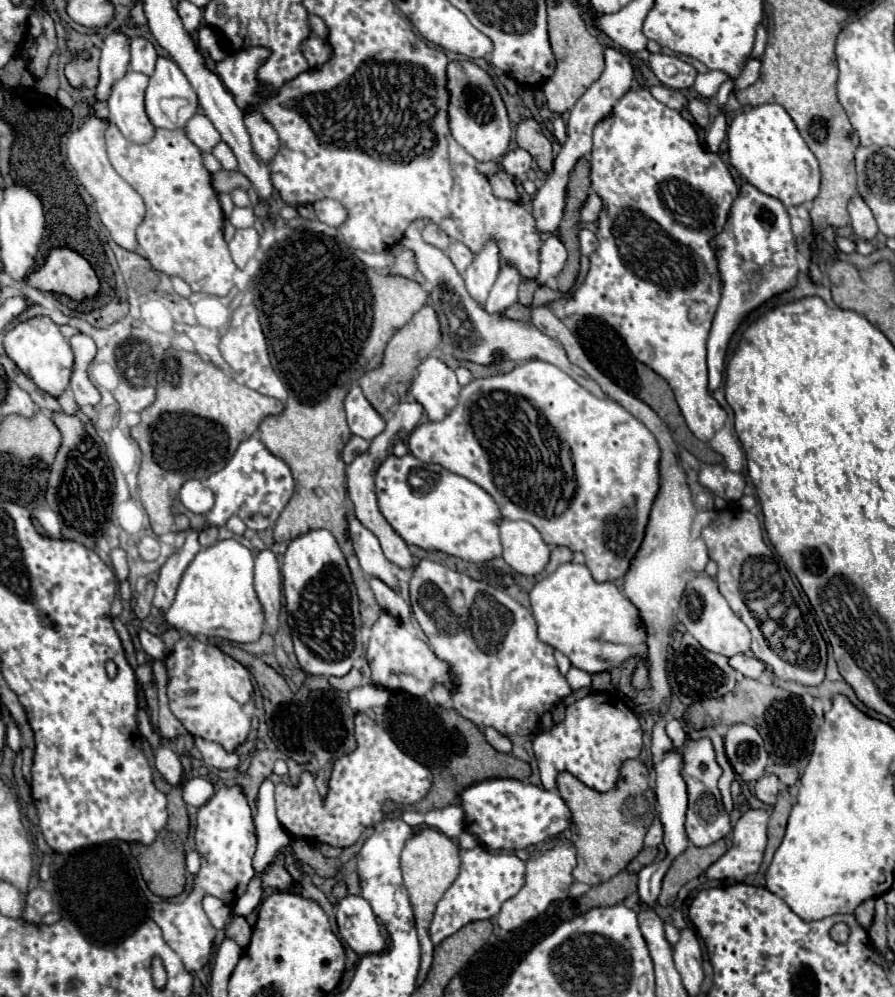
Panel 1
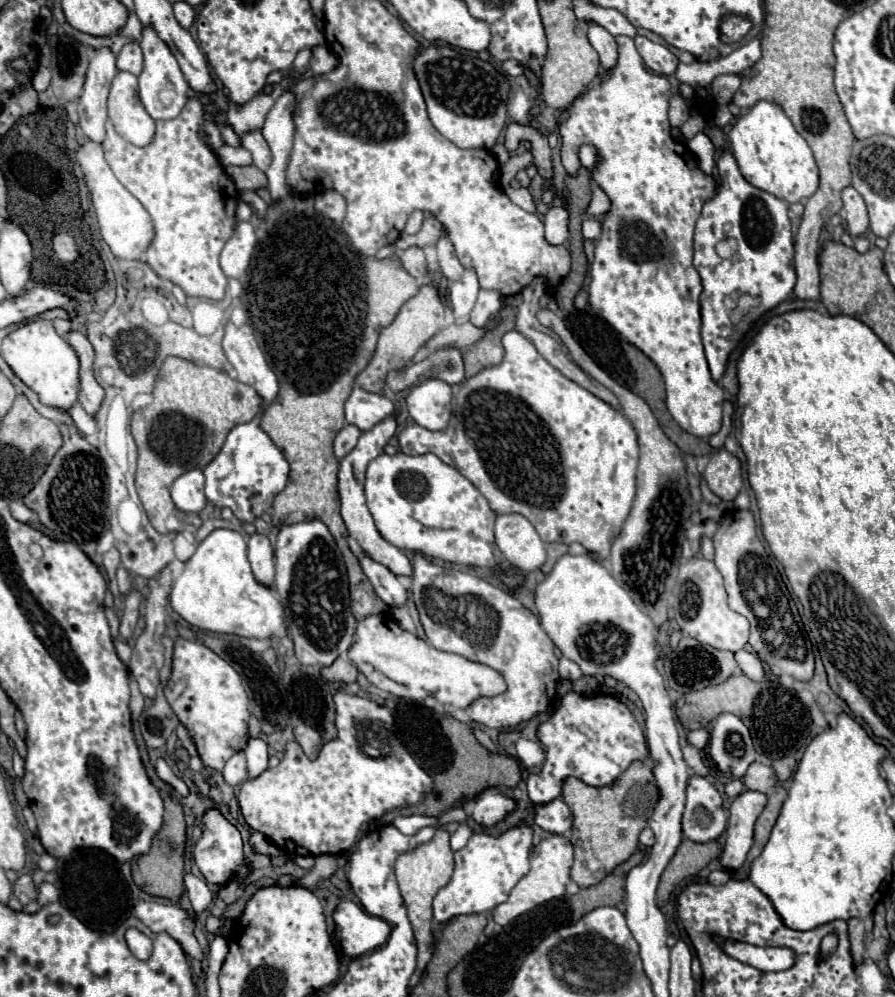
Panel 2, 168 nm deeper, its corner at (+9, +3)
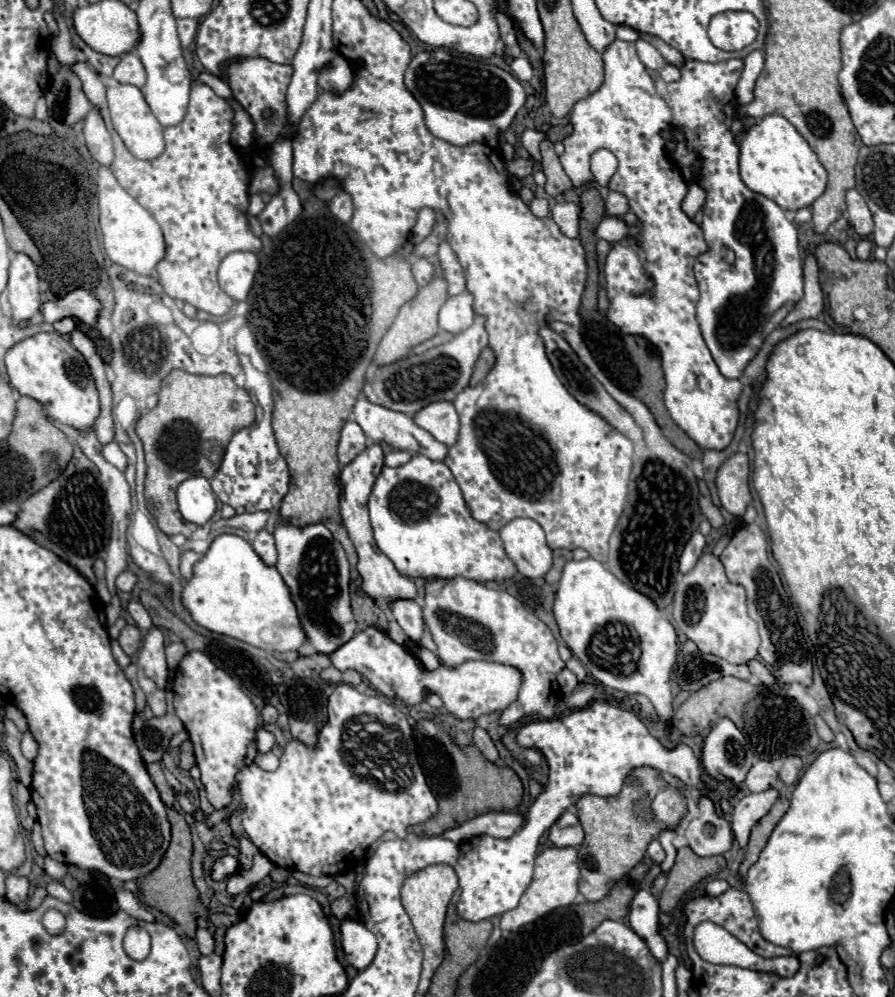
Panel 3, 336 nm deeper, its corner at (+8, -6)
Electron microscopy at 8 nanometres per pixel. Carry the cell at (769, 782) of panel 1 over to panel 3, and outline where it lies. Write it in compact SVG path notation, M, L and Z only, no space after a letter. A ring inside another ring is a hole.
M758 761L746 775L746 787L752 793L762 793L768 791L776 785L778 781L778 773L772 769L772 765L768 761Z

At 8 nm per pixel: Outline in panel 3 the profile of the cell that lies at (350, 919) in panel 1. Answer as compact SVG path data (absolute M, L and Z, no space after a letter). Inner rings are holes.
M344 919L340 927L340 937L342 937L342 949L346 955L346 961L358 971L366 969L372 963L378 949L376 935L368 931L362 923Z

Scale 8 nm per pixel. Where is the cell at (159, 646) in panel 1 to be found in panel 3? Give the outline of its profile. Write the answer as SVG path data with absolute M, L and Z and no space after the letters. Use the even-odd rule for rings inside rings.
M130 601L128 609L130 609L130 615L132 615L134 623L136 623L140 629L148 631L148 629L152 627L152 619L150 619L150 613L148 613L148 611L142 607L142 603L140 603L140 601Z

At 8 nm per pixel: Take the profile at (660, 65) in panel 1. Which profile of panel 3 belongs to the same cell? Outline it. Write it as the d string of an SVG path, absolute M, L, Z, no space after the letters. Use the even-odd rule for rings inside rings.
M638 39L636 41L636 51L638 51L638 57L640 61L650 69L650 71L660 71L664 65L666 65L666 59L644 39Z

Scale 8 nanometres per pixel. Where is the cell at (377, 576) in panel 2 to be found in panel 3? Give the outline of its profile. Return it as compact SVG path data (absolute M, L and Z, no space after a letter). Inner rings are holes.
M396 599L390 603L392 615L398 621L398 625L406 631L406 635L412 641L420 641L422 637L422 609L414 599Z

